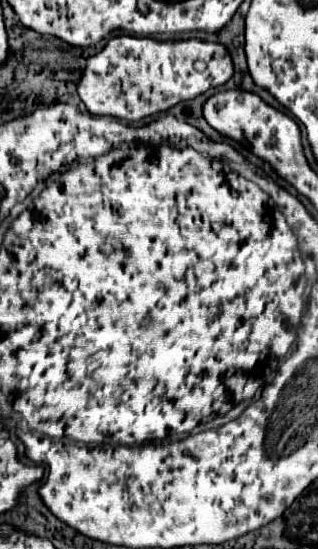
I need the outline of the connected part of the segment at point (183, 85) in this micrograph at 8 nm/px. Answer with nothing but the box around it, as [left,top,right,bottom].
[77,35,233,121]

